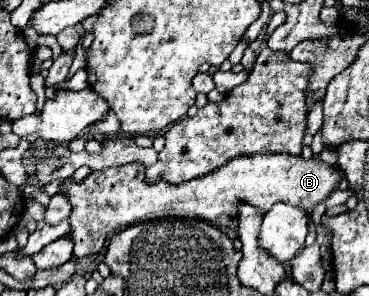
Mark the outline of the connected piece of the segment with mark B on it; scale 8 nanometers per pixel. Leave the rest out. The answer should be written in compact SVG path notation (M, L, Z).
M253 155L253 157L235 157L231 163L223 165L217 171L207 173L201 179L193 179L193 181L185 181L181 185L169 185L169 183L145 183L143 181L143 165L141 163L127 163L127 165L119 165L119 167L109 167L103 171L91 171L83 181L75 181L73 177L65 179L61 183L59 193L67 195L67 199L73 205L73 211L69 215L71 223L71 239L75 241L75 257L85 257L85 255L93 255L99 253L99 249L103 247L103 243L107 241L107 237L115 235L121 229L127 229L129 225L137 225L143 221L158 219L162 217L183 217L184 219L201 219L209 225L217 225L217 227L229 227L229 229L237 229L237 209L235 203L237 201L249 201L257 207L261 207L263 211L269 211L277 201L285 201L289 205L297 205L301 209L311 211L317 203L321 203L323 199L327 199L331 195L331 191L335 191L343 179L343 171L335 165L327 165L319 159L305 159L301 155Z

